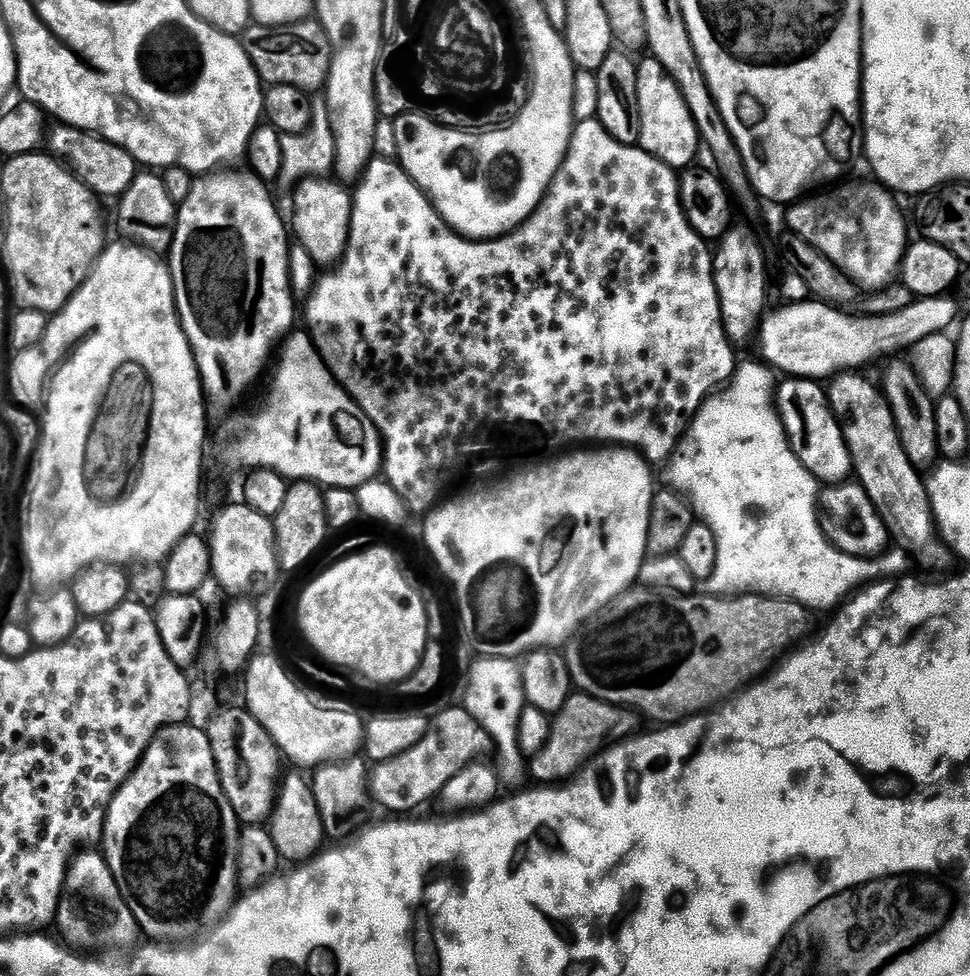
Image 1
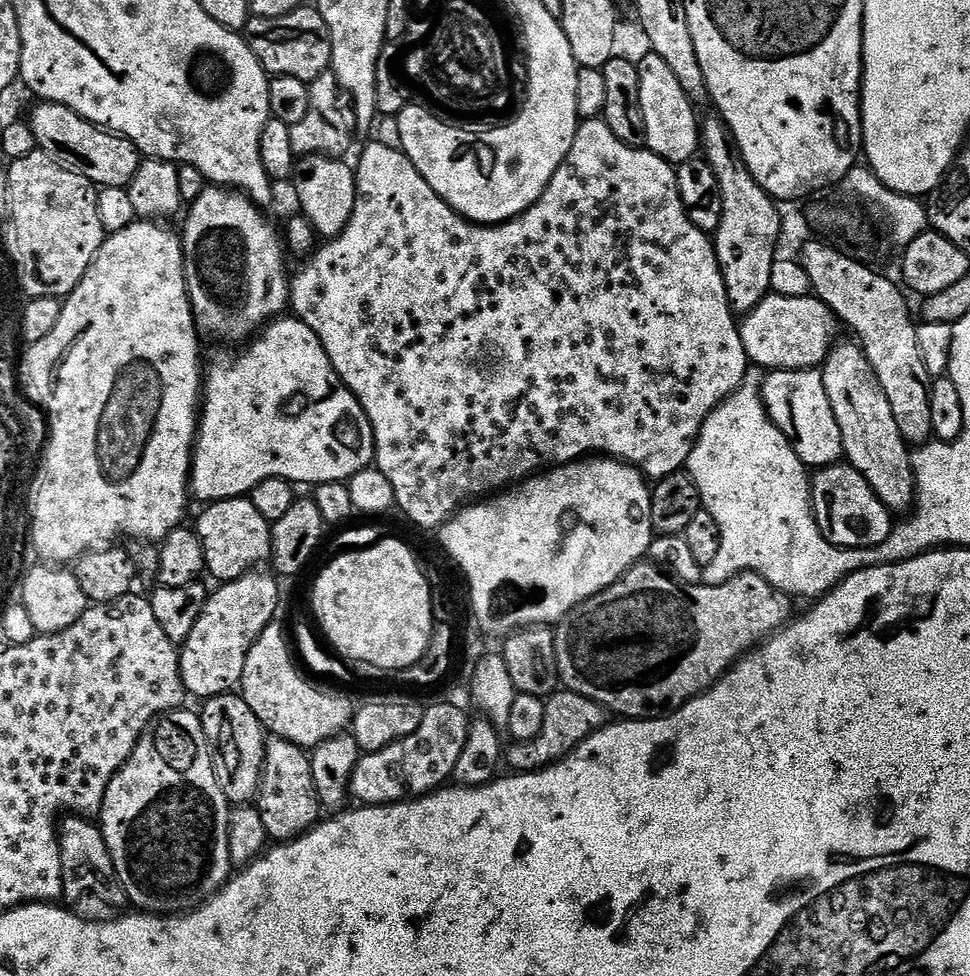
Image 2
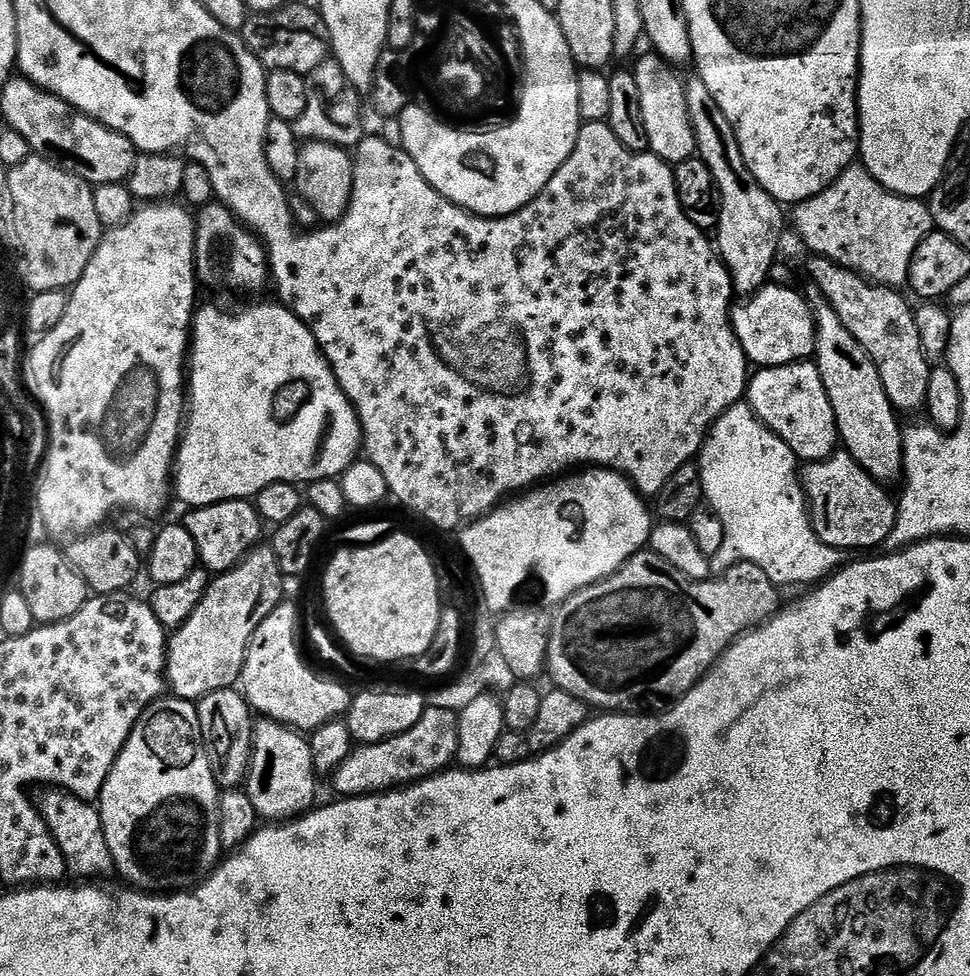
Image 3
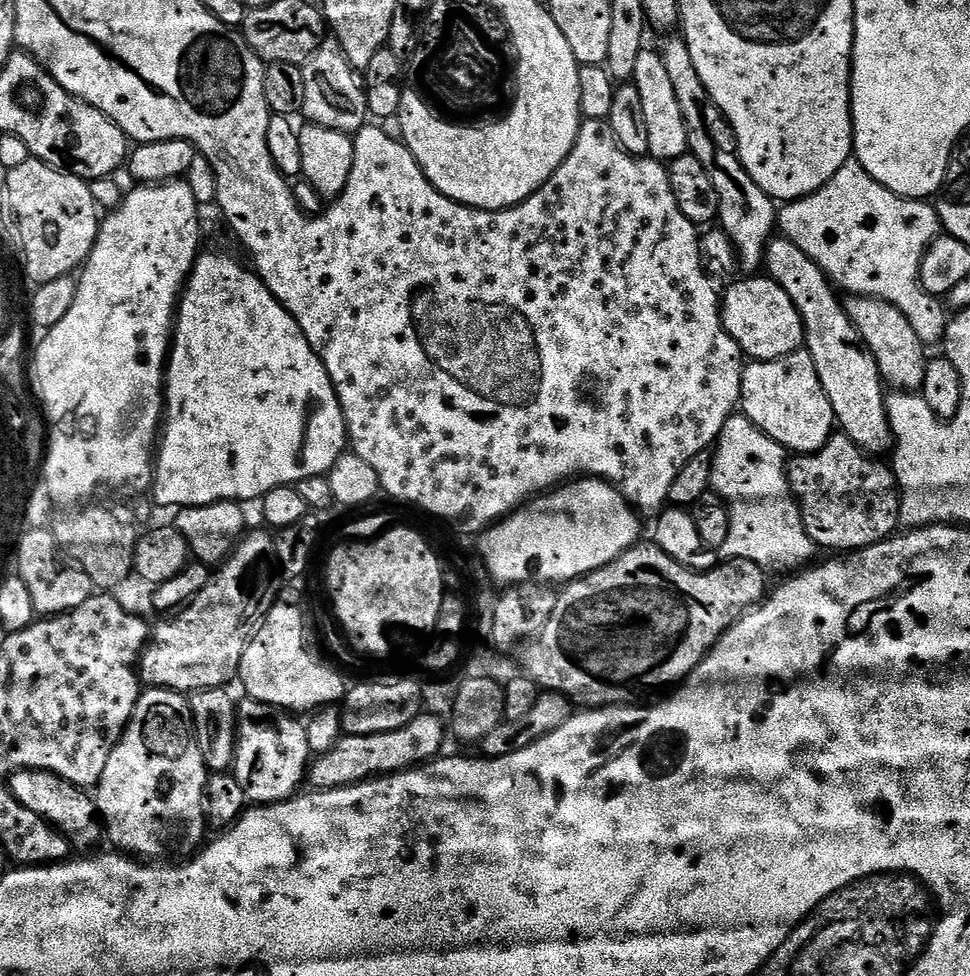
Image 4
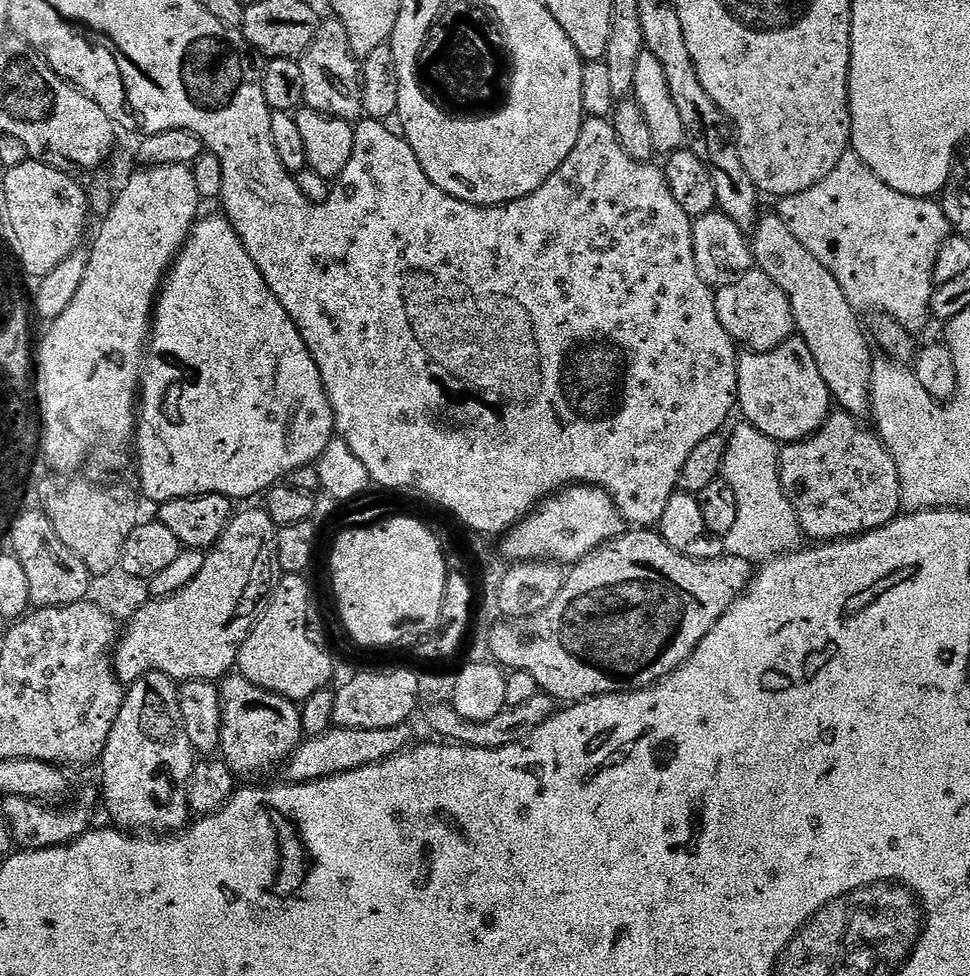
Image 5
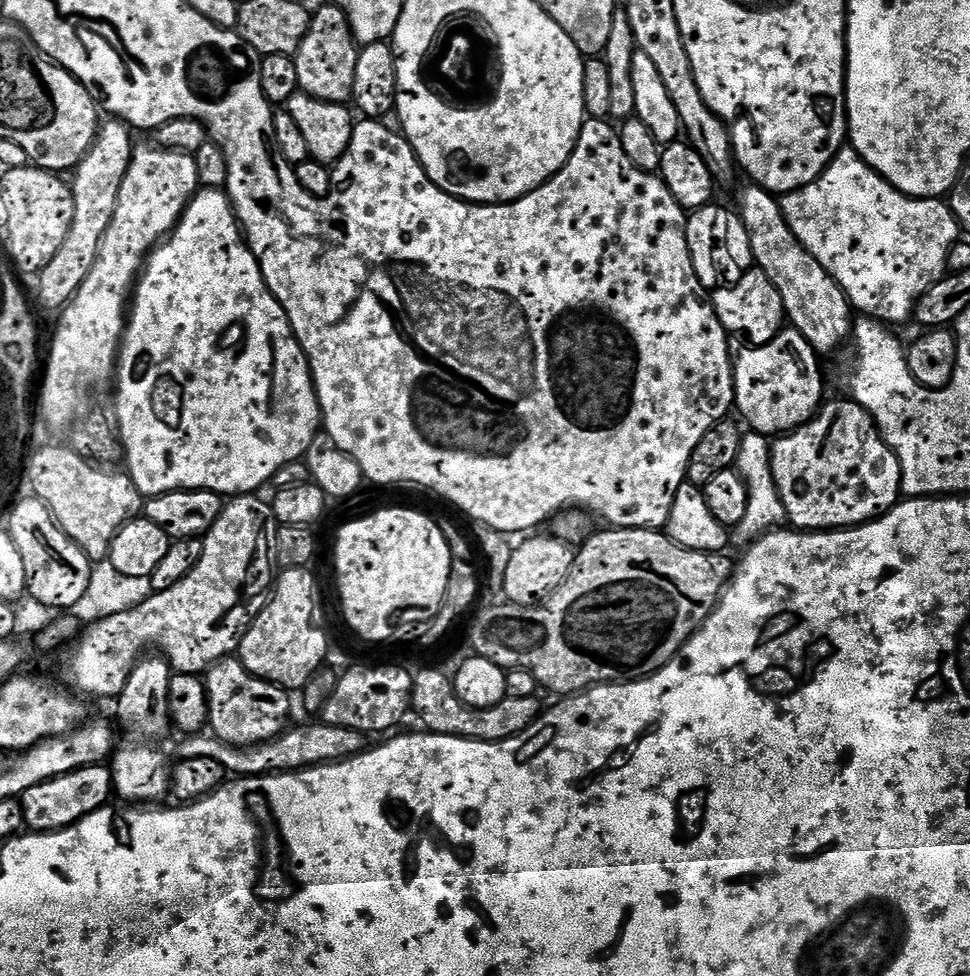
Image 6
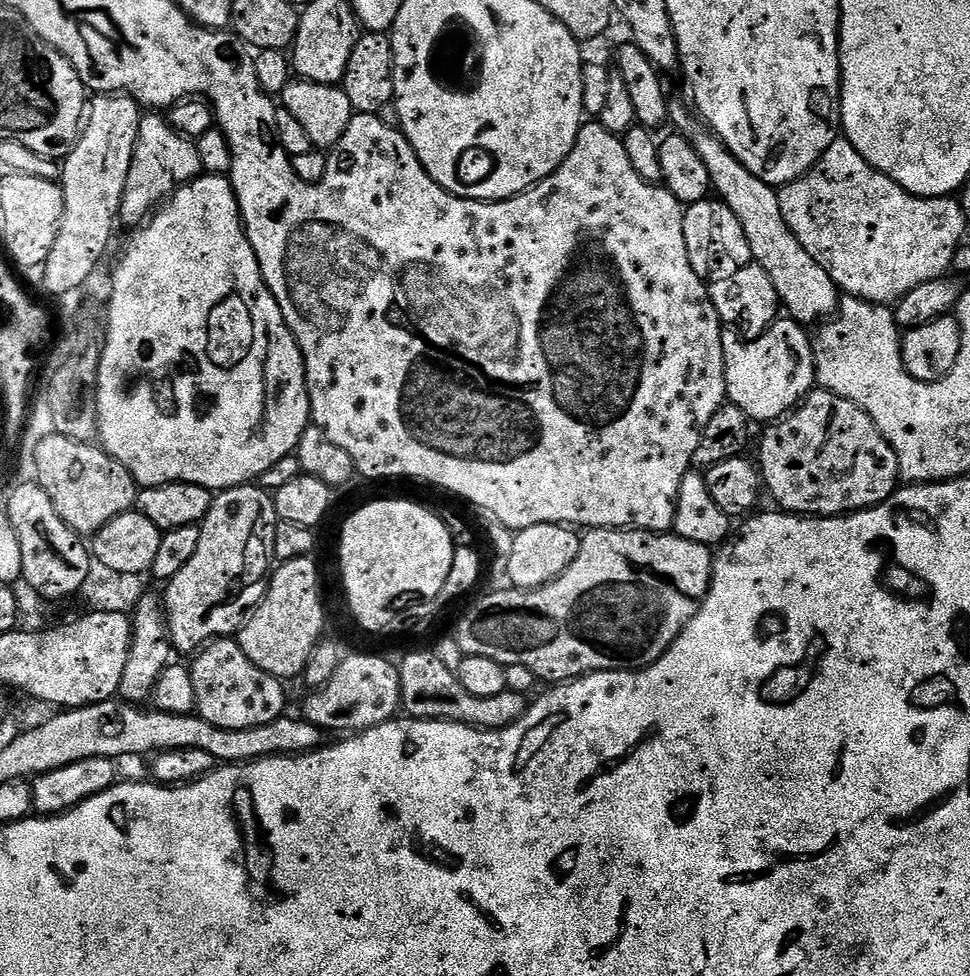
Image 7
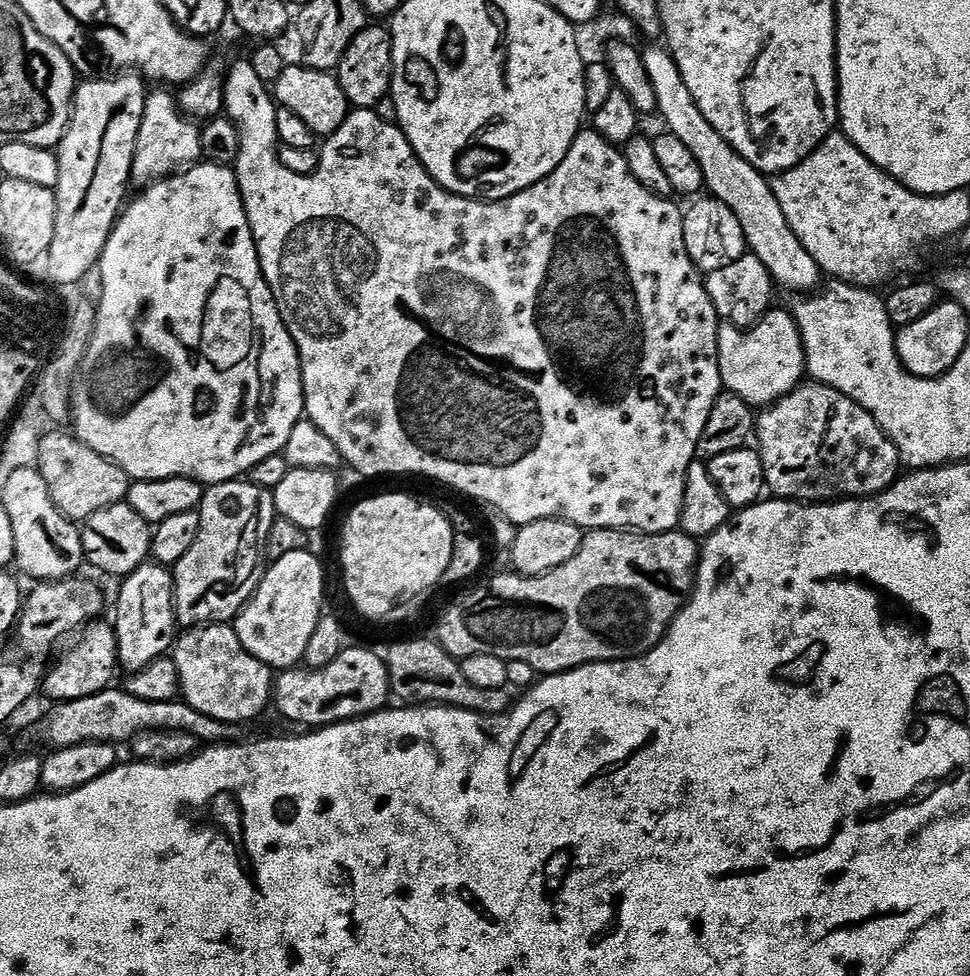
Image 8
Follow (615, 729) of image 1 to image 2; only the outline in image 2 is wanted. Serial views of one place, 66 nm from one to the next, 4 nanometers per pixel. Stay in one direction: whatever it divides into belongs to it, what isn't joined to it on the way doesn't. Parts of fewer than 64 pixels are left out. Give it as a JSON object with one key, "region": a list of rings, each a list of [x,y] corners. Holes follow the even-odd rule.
{"region":[[[557,690],[545,699],[544,705],[546,722],[542,722],[542,731],[538,734],[538,738],[509,743],[509,748],[507,745],[506,764],[512,767],[509,769],[513,773],[541,772],[543,768],[548,768],[557,760],[570,755],[582,741],[590,738],[590,734],[597,732],[606,723],[604,707],[577,692]]]}

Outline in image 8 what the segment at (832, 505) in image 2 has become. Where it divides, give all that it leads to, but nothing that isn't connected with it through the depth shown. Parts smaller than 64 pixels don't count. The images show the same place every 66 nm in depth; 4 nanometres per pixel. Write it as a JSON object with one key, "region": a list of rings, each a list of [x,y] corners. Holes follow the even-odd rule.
{"region":[[[804,382],[799,388],[795,388],[790,394],[786,394],[775,404],[769,404],[756,416],[754,429],[754,444],[762,458],[762,470],[764,471],[764,483],[767,491],[773,497],[782,500],[798,500],[809,504],[823,504],[834,500],[863,500],[869,496],[876,496],[885,492],[892,484],[896,483],[902,472],[900,452],[894,446],[894,442],[878,426],[878,422],[859,404],[850,399],[846,394],[834,390],[828,384],[819,382]]]}

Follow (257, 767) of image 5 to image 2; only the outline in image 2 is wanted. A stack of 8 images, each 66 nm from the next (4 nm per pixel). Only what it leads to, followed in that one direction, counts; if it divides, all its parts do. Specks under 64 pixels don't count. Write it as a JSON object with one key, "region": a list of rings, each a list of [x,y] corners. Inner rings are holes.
{"region":[[[279,738],[269,739],[265,743],[258,807],[262,814],[262,826],[266,826],[273,841],[296,840],[316,827],[322,816],[322,805],[314,786],[312,757],[305,749]]]}

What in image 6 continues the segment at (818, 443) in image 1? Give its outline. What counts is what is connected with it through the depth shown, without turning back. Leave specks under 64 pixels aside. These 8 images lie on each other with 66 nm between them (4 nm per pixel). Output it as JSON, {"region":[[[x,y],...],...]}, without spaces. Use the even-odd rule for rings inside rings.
{"region":[[[785,327],[774,339],[765,344],[744,346],[741,352],[735,353],[732,362],[732,377],[736,387],[735,411],[744,415],[743,423],[749,429],[755,430],[769,438],[785,432],[793,432],[801,428],[807,420],[812,419],[825,403],[824,376],[820,373],[821,357],[802,338],[802,334],[794,327]]]}

